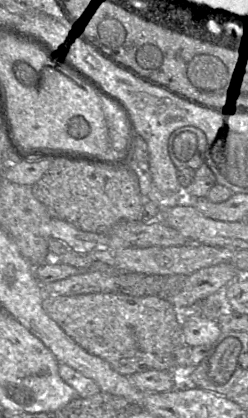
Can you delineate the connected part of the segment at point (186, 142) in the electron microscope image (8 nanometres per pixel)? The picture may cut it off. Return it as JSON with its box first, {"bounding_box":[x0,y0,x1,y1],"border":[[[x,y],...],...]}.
{"bounding_box":[168,126,205,170],"border":[[[181,126],[168,138],[168,153],[176,168],[196,170],[205,163],[205,136],[194,126]]]}

